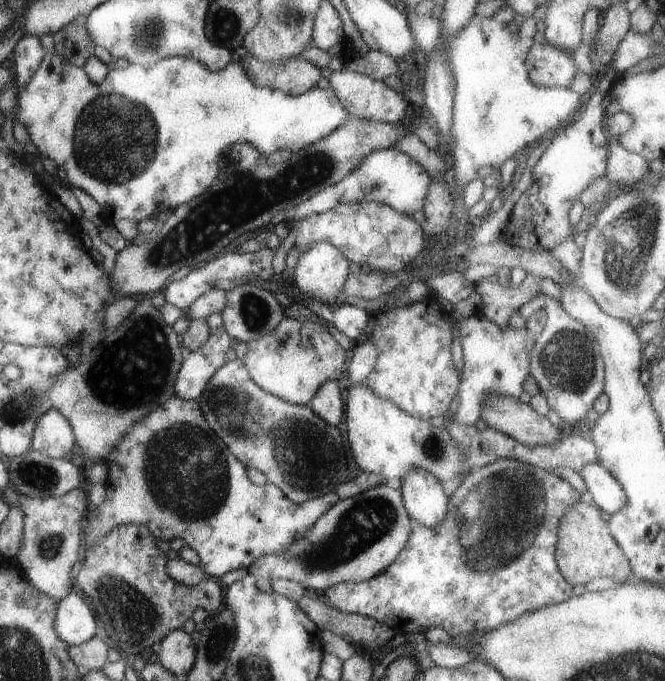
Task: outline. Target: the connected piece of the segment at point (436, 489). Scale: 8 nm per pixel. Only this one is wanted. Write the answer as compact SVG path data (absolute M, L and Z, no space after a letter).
M413 470L401 482L401 499L403 507L414 527L417 525L433 528L443 522L447 514L447 496L441 484L425 470Z

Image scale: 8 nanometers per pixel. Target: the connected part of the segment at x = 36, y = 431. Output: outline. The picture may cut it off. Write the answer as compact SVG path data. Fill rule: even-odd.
M50 409L35 422L29 449L53 459L67 458L76 443L69 422L57 410Z

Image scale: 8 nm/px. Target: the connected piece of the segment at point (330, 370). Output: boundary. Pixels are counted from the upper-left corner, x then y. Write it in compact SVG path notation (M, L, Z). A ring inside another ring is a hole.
M284 315L269 334L247 341L247 352L242 362L251 382L261 391L273 394L273 396L277 396L289 404L307 405L323 382L337 381L343 368L345 368L346 351L337 345L328 331L329 327L329 324L317 316L310 316L309 319L306 316L305 319L301 320Z

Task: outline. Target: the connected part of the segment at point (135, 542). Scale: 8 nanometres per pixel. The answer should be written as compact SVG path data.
M115 526L89 548L82 548L83 564L75 576L77 588L91 604L96 624L101 616L105 638L115 644L114 650L135 659L145 649L155 649L169 632L181 629L196 608L213 614L222 604L219 577L207 575L193 585L173 582L165 574L165 560L171 554L159 550L155 540L145 526Z

